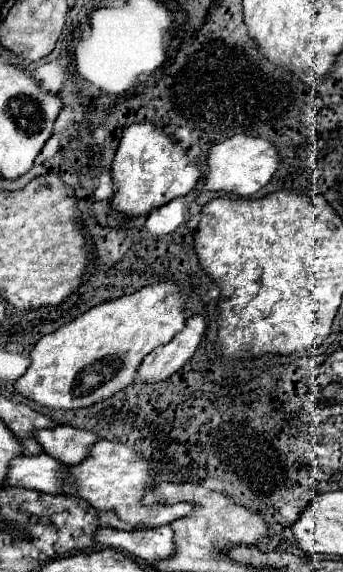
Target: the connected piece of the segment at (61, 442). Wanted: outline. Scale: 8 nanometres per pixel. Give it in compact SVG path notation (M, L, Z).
M69 425L35 431L35 439L39 439L39 445L47 455L67 465L81 463L89 455L89 445L97 441L93 433Z

